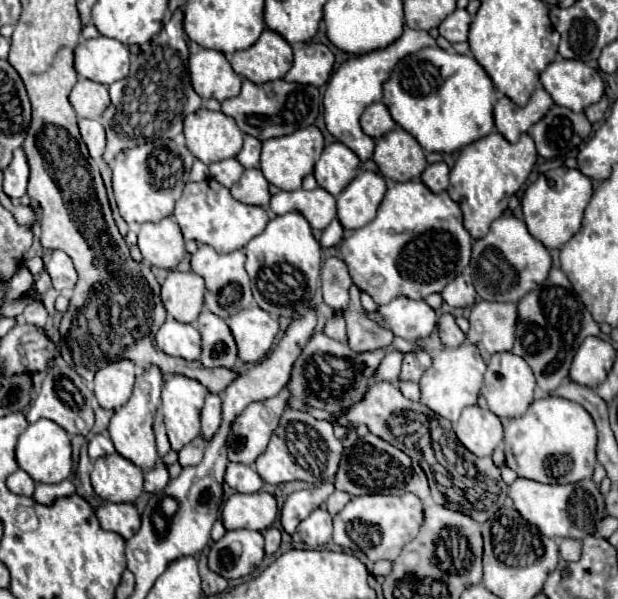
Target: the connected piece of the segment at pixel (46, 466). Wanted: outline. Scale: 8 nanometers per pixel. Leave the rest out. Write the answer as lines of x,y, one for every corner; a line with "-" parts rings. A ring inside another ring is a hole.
41,418
27,426
27,430
17,440
17,464
21,470
25,470
35,484
53,484
61,482
71,474
71,444
69,436
61,426
55,422
49,422
47,418

